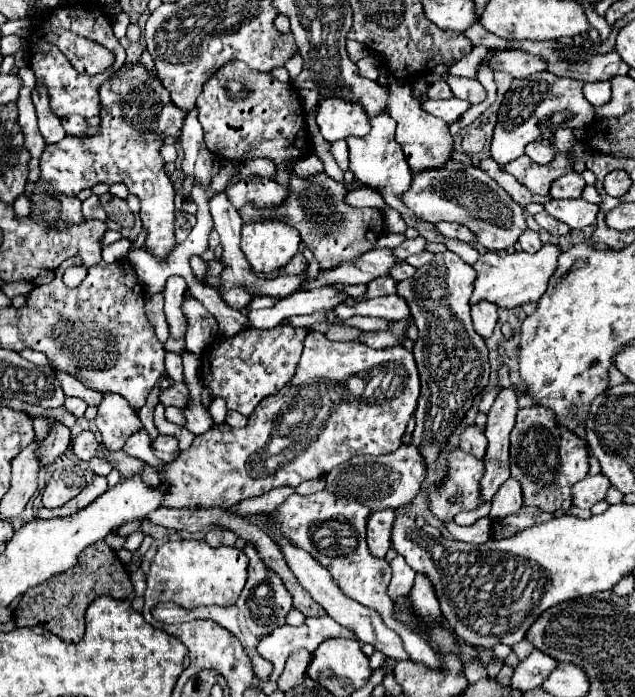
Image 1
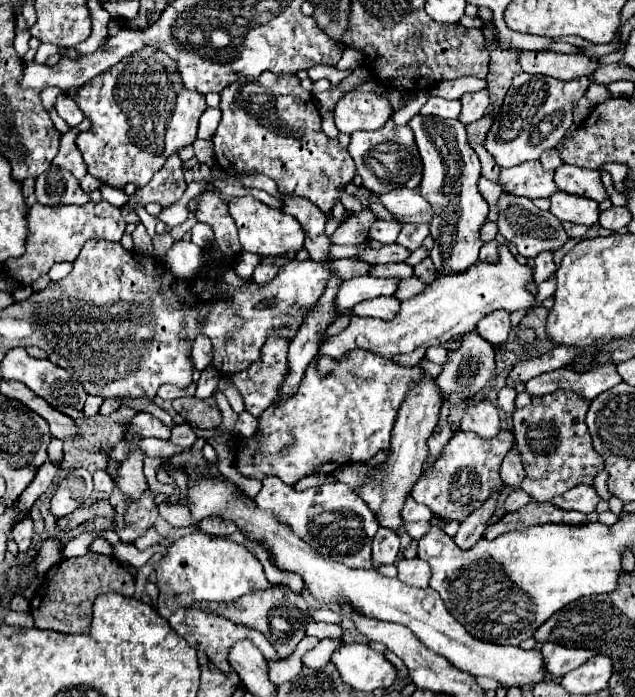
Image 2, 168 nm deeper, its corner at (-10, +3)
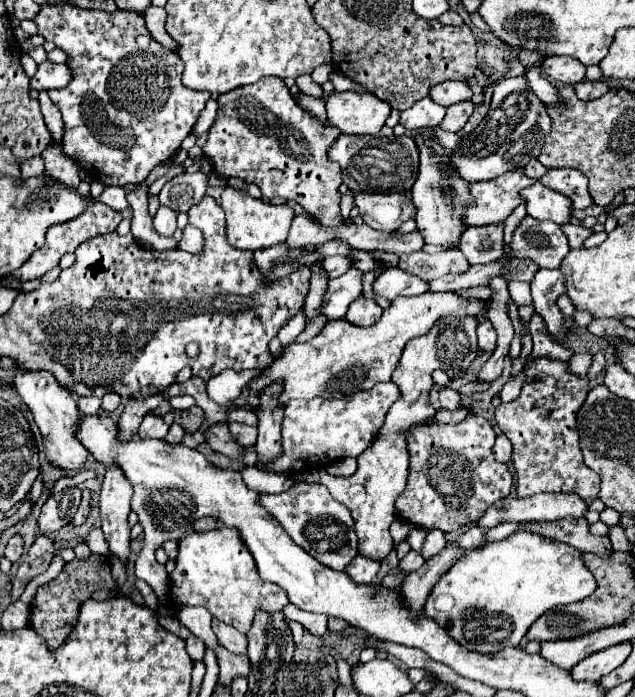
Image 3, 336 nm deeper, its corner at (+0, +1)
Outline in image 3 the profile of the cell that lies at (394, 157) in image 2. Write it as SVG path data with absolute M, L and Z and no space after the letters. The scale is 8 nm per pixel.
M382 128L376 136L340 134L330 148L330 160L342 166L342 178L354 192L410 192L418 174L418 148L412 136L396 136L392 128Z

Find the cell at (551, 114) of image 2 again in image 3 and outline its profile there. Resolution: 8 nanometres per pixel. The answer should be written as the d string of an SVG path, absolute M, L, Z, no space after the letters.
M522 74L516 78L506 78L494 88L486 118L472 130L468 138L462 140L460 148L452 154L452 164L468 182L492 180L504 172L526 166L532 158L536 158L546 136L550 134L550 128L552 124L546 104L534 96L526 76Z

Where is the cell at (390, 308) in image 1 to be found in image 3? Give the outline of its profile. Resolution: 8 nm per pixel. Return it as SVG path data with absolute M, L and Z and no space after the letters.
M364 296L356 298L346 312L346 320L356 326L370 326L370 324L378 322L380 316L382 316L380 304L376 300L364 298Z

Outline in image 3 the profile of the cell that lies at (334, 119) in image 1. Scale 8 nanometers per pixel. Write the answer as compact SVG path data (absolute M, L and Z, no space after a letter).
M352 90L334 92L326 100L328 122L342 134L378 134L390 110L390 104L382 102L378 96Z

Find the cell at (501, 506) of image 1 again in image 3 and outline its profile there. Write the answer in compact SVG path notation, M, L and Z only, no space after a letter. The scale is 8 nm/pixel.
M500 434L494 444L494 458L498 462L510 462L510 454L512 454L512 444L504 434Z

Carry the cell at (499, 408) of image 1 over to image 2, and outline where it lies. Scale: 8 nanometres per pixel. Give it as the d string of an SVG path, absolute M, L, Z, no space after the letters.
M492 494L492 498L488 502L484 502L484 506L480 510L476 510L476 514L470 514L458 528L458 534L454 536L454 542L458 548L462 550L470 550L484 534L486 526L488 526L488 518L494 514L494 506L500 494Z

